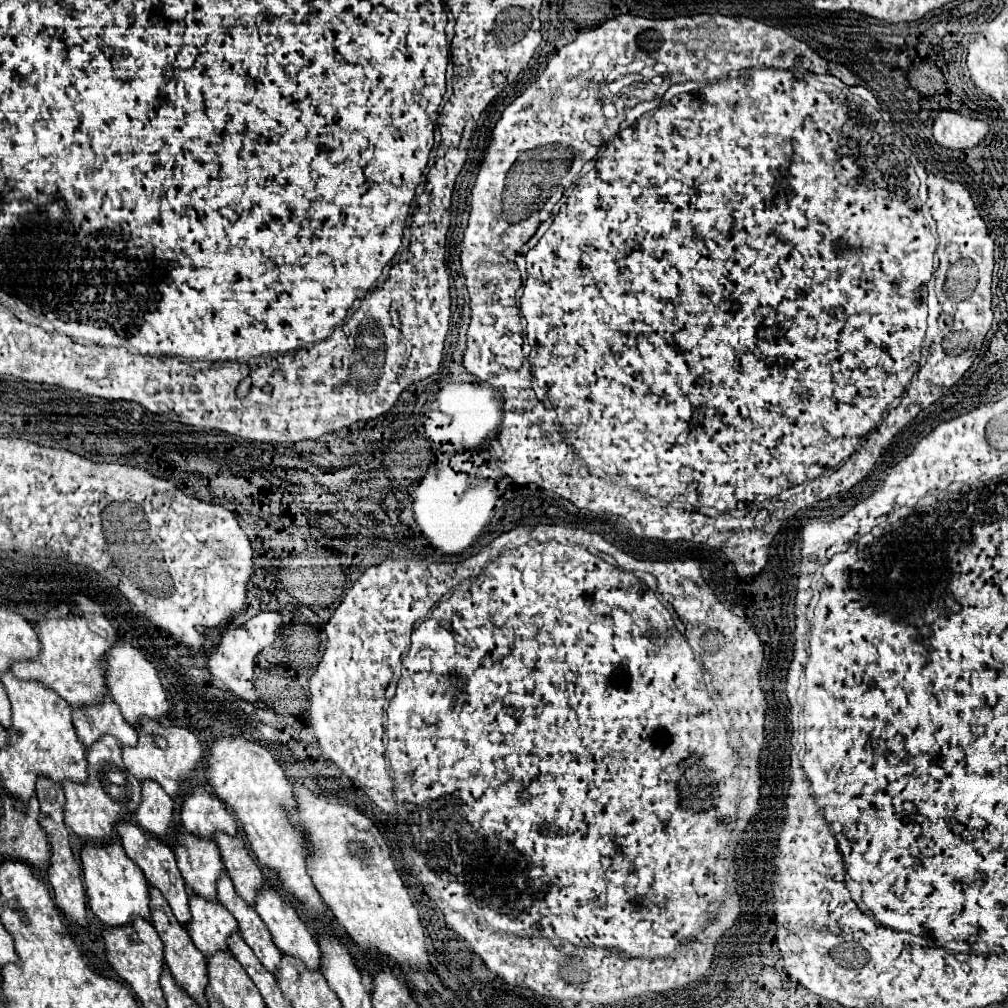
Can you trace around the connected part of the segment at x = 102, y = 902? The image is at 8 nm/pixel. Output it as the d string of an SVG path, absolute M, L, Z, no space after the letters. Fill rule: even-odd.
M119 843L87 845L81 851L81 863L83 863L85 891L89 895L89 907L107 927L125 925L133 917L143 917L151 921L149 883L141 873L141 869L127 857L127 853Z

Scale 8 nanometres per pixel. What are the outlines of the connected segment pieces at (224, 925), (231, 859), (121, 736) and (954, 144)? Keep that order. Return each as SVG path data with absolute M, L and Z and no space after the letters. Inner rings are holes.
M193 895L189 907L191 923L187 931L205 959L213 957L217 951L229 951L227 937L239 931L235 917L219 901L205 901L197 895Z
M215 833L215 843L221 849L221 857L227 869L227 875L231 877L237 895L253 907L257 893L263 887L263 873L259 865L253 861L249 851L245 849L245 843L241 837L229 837L225 833Z
M105 699L99 707L93 707L93 709L75 709L73 711L73 725L77 729L77 737L79 741L85 745L85 747L91 747L95 741L99 741L101 737L105 735L113 735L123 747L135 747L137 745L137 729L131 727L123 715L119 713L119 707L109 699Z
M941 109L933 121L935 141L949 149L971 149L987 135L987 131L989 125L985 121L951 109Z

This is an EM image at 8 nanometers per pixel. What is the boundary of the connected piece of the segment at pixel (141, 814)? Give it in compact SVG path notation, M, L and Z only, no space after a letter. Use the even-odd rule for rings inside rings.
M143 781L141 789L143 801L135 811L135 819L141 829L161 839L173 829L173 799L155 781Z

